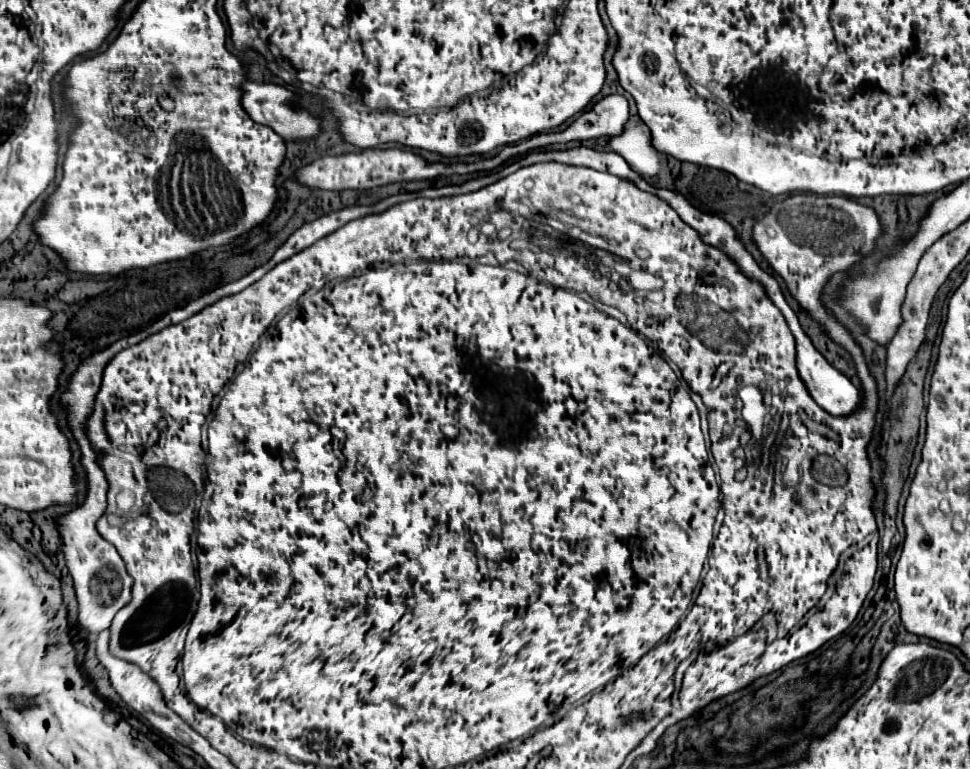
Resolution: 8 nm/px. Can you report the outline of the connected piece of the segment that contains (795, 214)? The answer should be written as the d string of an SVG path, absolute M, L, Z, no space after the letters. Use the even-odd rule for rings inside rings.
M794 195L782 203L776 203L768 215L764 215L752 233L760 253L770 261L772 269L782 275L790 293L798 299L798 303L810 311L818 307L818 299L822 301L824 287L836 273L848 273L862 257L872 255L878 245L878 239L884 235L884 225L880 223L878 213L872 207L860 205L842 195Z

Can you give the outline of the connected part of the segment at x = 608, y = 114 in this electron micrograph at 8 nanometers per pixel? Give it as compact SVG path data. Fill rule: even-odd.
M606 95L602 97L590 111L584 111L574 123L570 123L564 131L556 133L540 133L532 139L524 141L528 149L552 145L552 143L570 143L570 141L586 141L602 135L620 135L628 121L628 101L622 95Z

